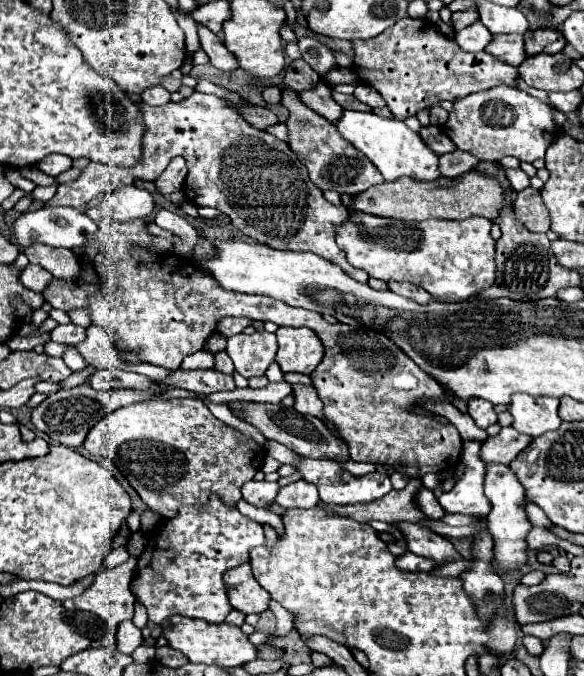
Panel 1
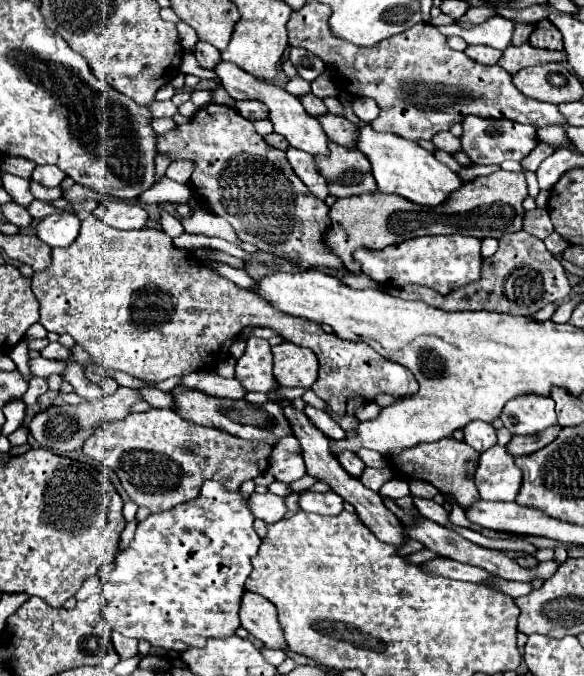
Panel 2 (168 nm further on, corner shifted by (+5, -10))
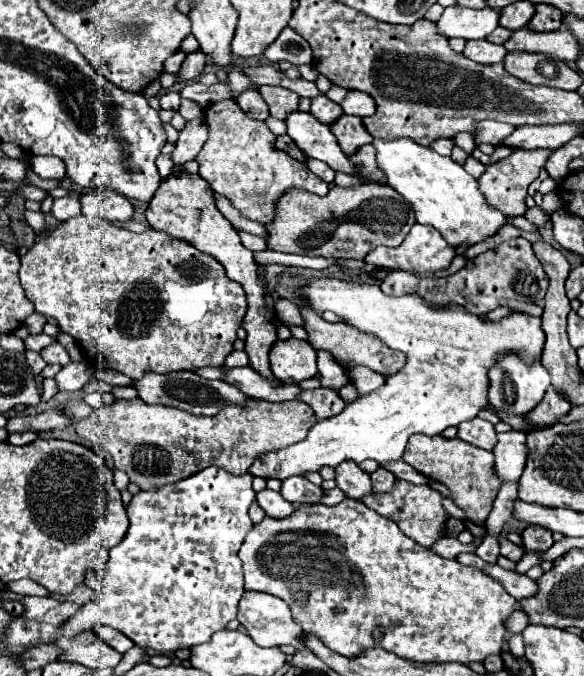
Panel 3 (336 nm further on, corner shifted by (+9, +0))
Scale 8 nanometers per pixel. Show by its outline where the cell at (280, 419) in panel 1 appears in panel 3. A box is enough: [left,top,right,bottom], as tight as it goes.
[134,372,250,416]

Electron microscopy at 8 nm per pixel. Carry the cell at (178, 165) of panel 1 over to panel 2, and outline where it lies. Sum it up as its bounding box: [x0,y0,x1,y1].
[166,160,194,184]

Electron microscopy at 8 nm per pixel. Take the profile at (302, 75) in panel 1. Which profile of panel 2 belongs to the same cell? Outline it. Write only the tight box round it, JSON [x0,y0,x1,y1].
[300,94,328,118]

